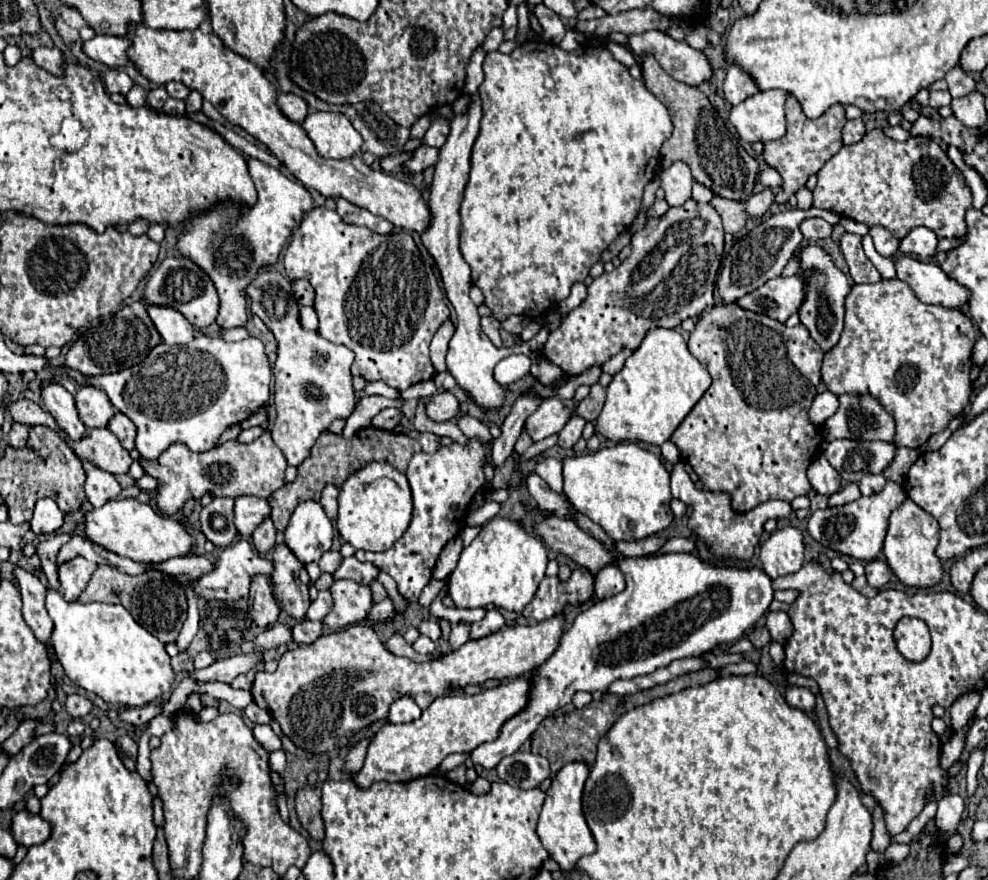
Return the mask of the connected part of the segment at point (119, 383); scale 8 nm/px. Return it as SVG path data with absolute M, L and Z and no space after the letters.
M196 337L188 345L156 345L150 355L120 373L84 377L78 371L64 369L82 385L94 385L106 391L112 405L128 415L136 425L136 449L144 459L158 459L166 447L182 443L190 451L208 451L216 439L232 425L242 423L270 397L272 369L264 355L264 343L248 337L238 343L226 343L220 337Z

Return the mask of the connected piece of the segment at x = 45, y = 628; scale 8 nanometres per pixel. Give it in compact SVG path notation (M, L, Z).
M16 567L14 575L18 579L18 587L22 591L22 603L24 603L24 621L28 623L28 627L34 631L36 639L40 643L44 643L48 657L52 663L56 663L56 655L54 655L54 647L50 643L50 635L54 631L54 623L50 619L50 615L46 613L44 607L44 597L46 597L46 587L40 583L38 577L34 577L32 573Z

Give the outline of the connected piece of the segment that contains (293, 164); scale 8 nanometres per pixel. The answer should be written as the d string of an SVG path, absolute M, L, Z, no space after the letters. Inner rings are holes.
M132 25L130 35L132 47L128 57L138 67L138 71L156 85L166 85L170 81L180 81L188 89L198 91L206 101L210 101L232 125L242 127L254 139L264 143L272 155L280 159L288 171L302 181L308 189L316 189L320 195L344 197L346 201L368 209L374 215L388 219L394 227L406 229L410 233L422 235L430 223L432 213L422 193L408 181L386 175L372 169L360 161L358 155L348 159L324 159L316 153L314 143L306 131L286 119L276 105L276 89L266 79L262 69L250 63L246 57L230 51L216 33L204 35L200 29L194 31L168 31L150 29L146 25Z

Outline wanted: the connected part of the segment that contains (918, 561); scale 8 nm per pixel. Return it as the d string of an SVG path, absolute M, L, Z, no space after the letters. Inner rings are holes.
M906 499L888 519L888 533L884 539L884 557L894 575L908 587L934 587L942 577L942 563L934 549L938 545L938 521L922 511L912 499Z

